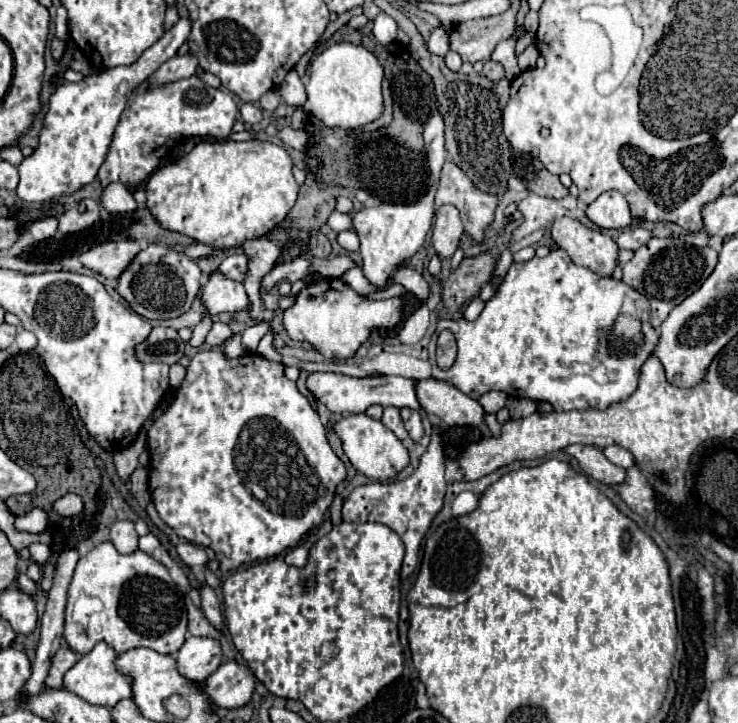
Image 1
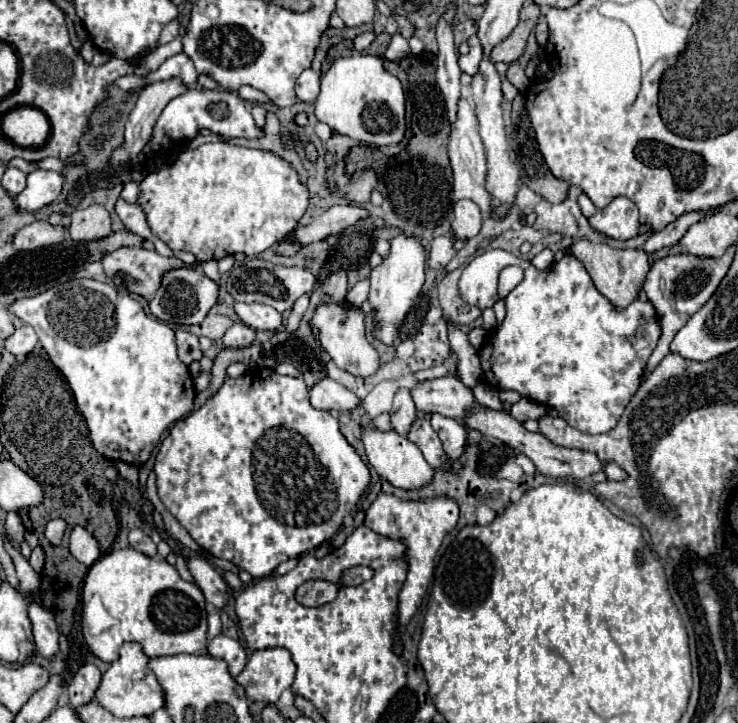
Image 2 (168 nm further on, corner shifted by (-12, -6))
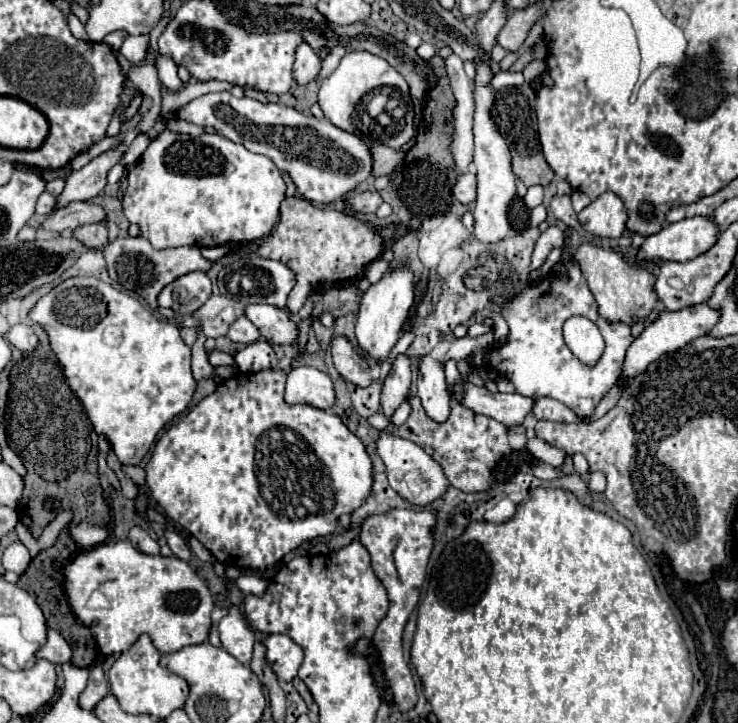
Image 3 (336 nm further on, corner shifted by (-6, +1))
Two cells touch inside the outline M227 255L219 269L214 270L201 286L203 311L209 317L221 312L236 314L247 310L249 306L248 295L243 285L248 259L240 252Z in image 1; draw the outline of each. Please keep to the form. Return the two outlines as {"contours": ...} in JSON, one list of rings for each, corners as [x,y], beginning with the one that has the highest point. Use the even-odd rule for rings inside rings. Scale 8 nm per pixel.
{"contours":[[[[236,252],[235,254],[228,253],[227,255],[223,258],[222,264],[219,265],[221,274],[224,274],[225,277],[231,280],[243,282],[248,263],[246,255],[240,252]]],[[[220,269],[214,270],[208,276],[206,283],[201,286],[200,297],[204,314],[209,317],[221,312],[236,314],[247,310],[249,306],[243,282],[225,277]]]]}

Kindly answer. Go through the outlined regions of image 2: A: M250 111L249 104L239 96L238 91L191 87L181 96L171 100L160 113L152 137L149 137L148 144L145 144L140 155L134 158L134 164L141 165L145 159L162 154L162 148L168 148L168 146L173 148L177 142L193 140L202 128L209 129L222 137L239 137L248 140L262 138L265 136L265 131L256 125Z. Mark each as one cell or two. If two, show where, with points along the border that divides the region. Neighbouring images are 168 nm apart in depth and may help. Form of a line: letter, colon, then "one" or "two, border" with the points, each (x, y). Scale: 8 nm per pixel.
A: one

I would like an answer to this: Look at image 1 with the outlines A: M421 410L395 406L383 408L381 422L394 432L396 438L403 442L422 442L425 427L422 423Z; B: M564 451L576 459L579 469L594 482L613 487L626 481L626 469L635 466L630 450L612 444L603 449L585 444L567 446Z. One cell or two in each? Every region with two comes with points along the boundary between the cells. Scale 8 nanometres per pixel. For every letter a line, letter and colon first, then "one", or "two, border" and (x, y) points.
A: two, border (399, 409), (401, 422), (409, 439)
B: two, border (602, 449), (601, 451), (613, 463), (625, 469)

